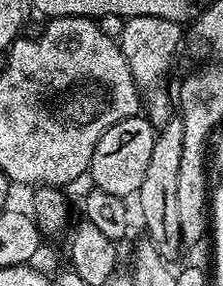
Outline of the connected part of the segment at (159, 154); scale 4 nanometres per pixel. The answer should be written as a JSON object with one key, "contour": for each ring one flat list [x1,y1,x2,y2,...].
{"contour":[[176,116,169,117,168,123,159,127,154,152,150,152,150,165,146,168,138,195,140,214,148,229,147,237,156,245,160,255,169,260,175,259,175,254,182,250,181,224,178,221,178,167,182,165,183,127,184,123]]}

